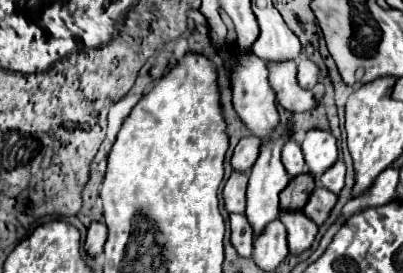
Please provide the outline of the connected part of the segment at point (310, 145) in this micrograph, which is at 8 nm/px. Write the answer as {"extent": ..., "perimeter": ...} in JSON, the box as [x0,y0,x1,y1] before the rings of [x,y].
{"extent":[302,129,338,177],"perimeter":[[[312,129],[306,133],[302,141],[302,151],[308,165],[308,173],[312,177],[320,177],[322,173],[326,173],[326,169],[330,169],[330,165],[334,165],[338,157],[334,135],[318,129]]]}

